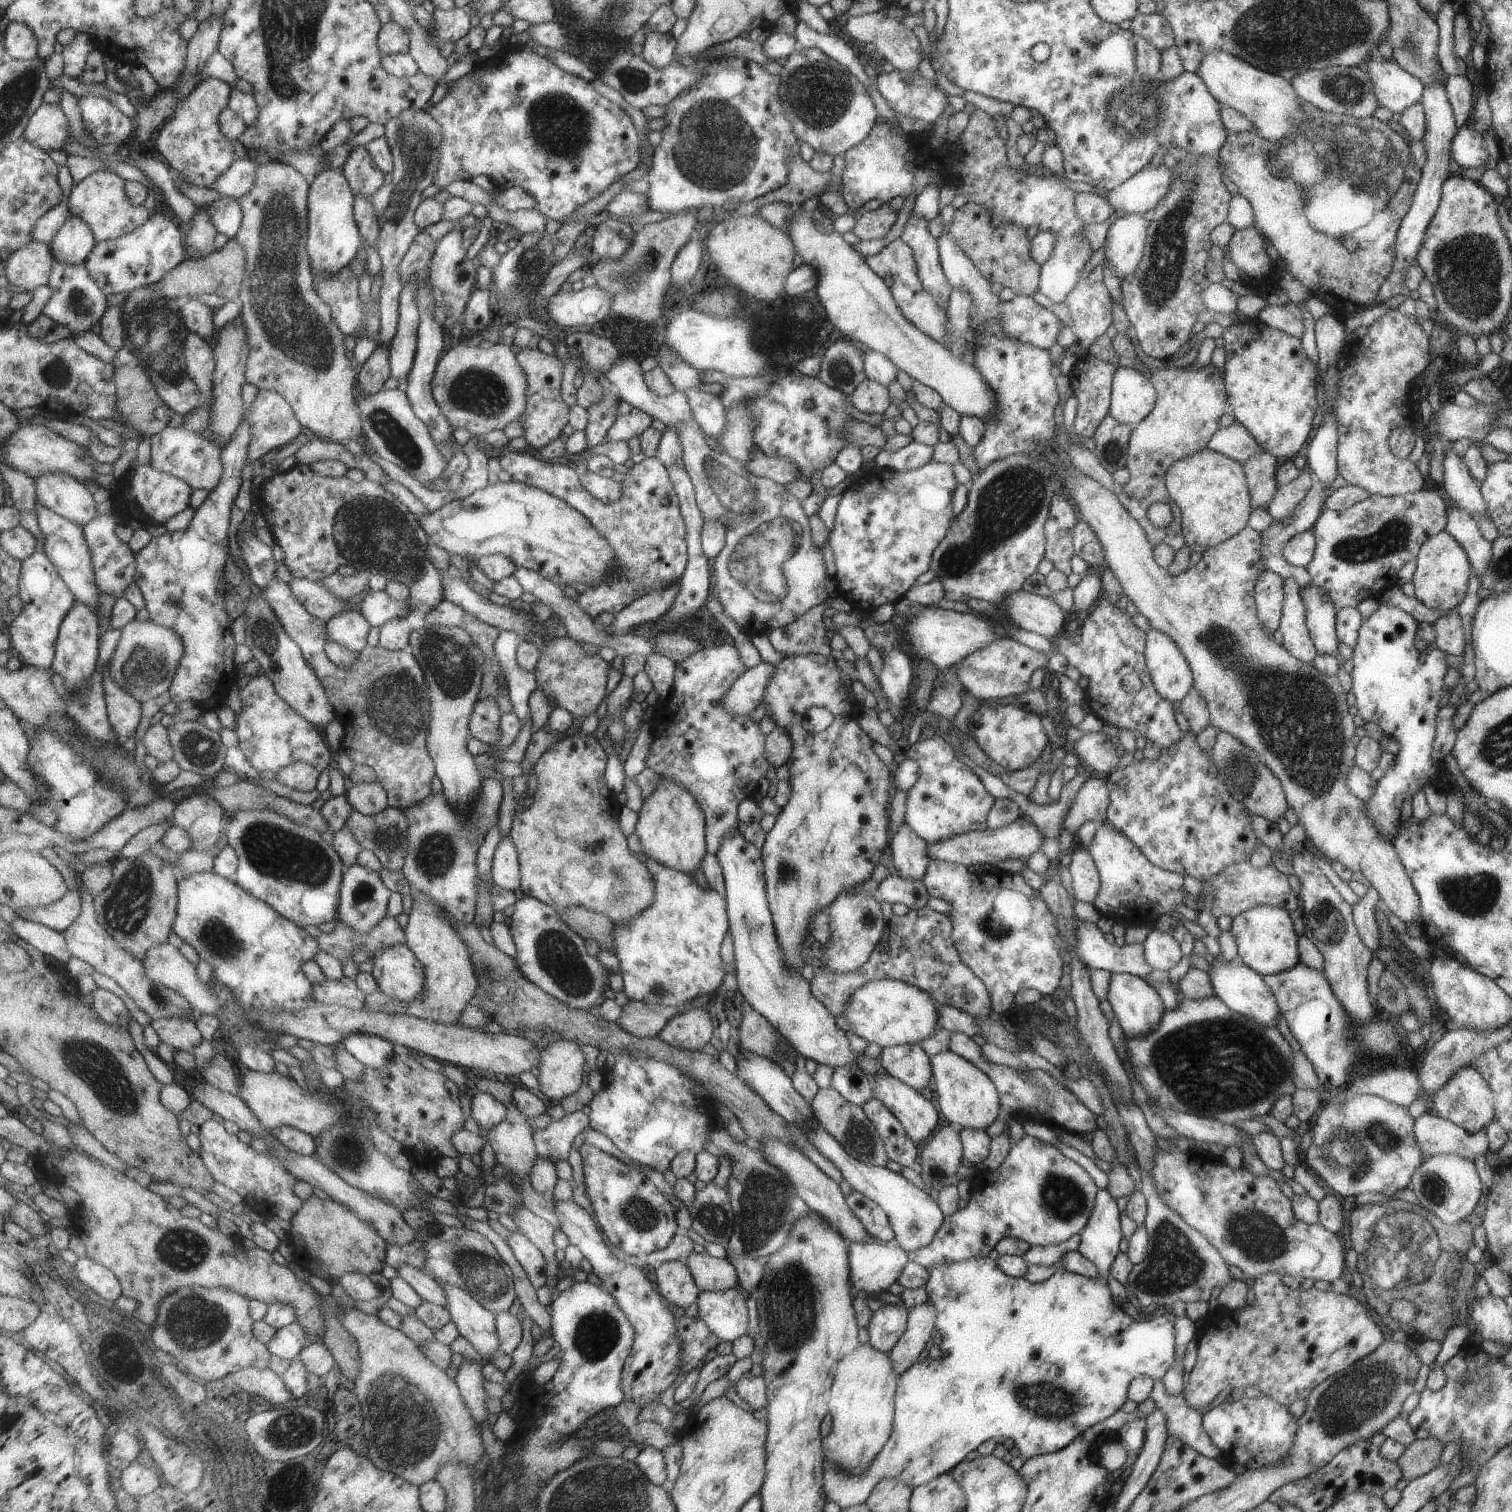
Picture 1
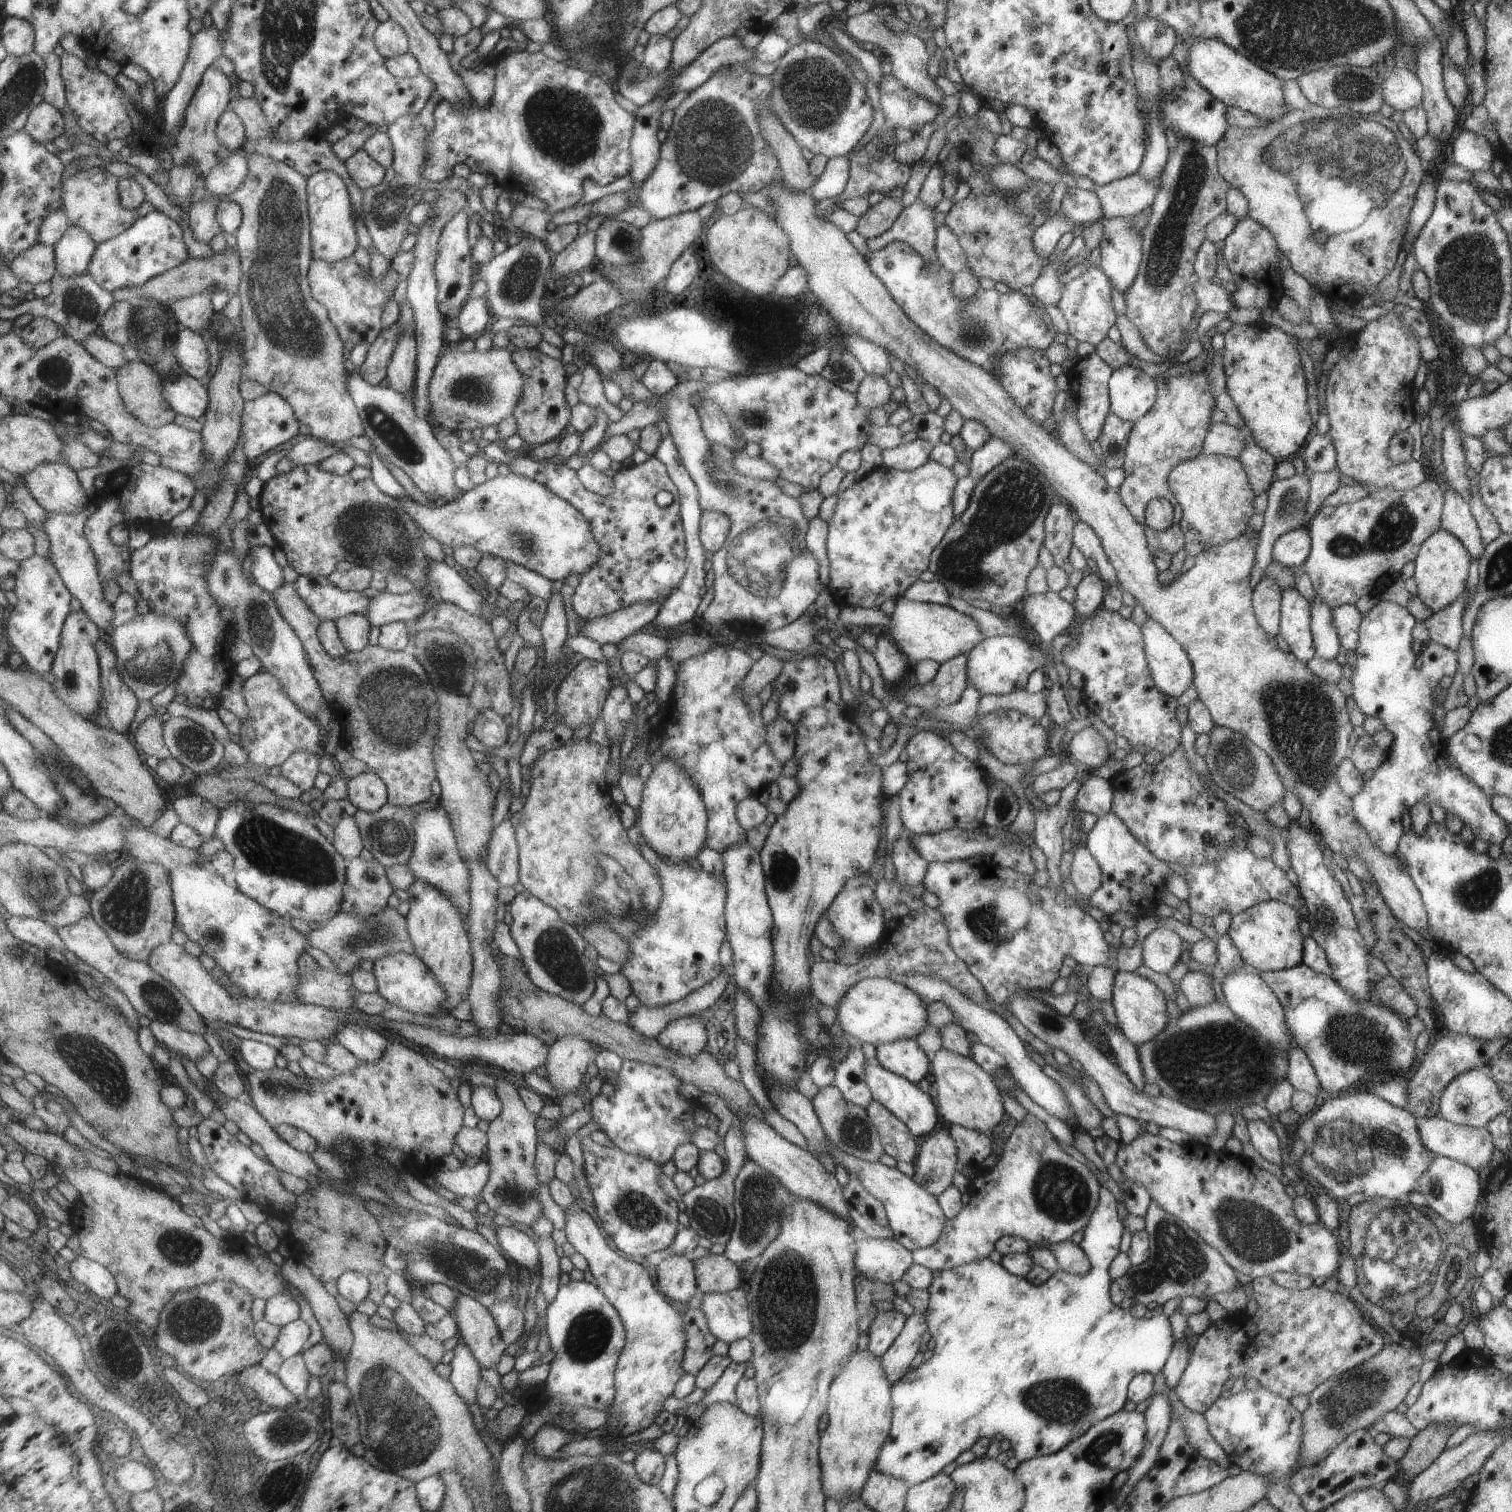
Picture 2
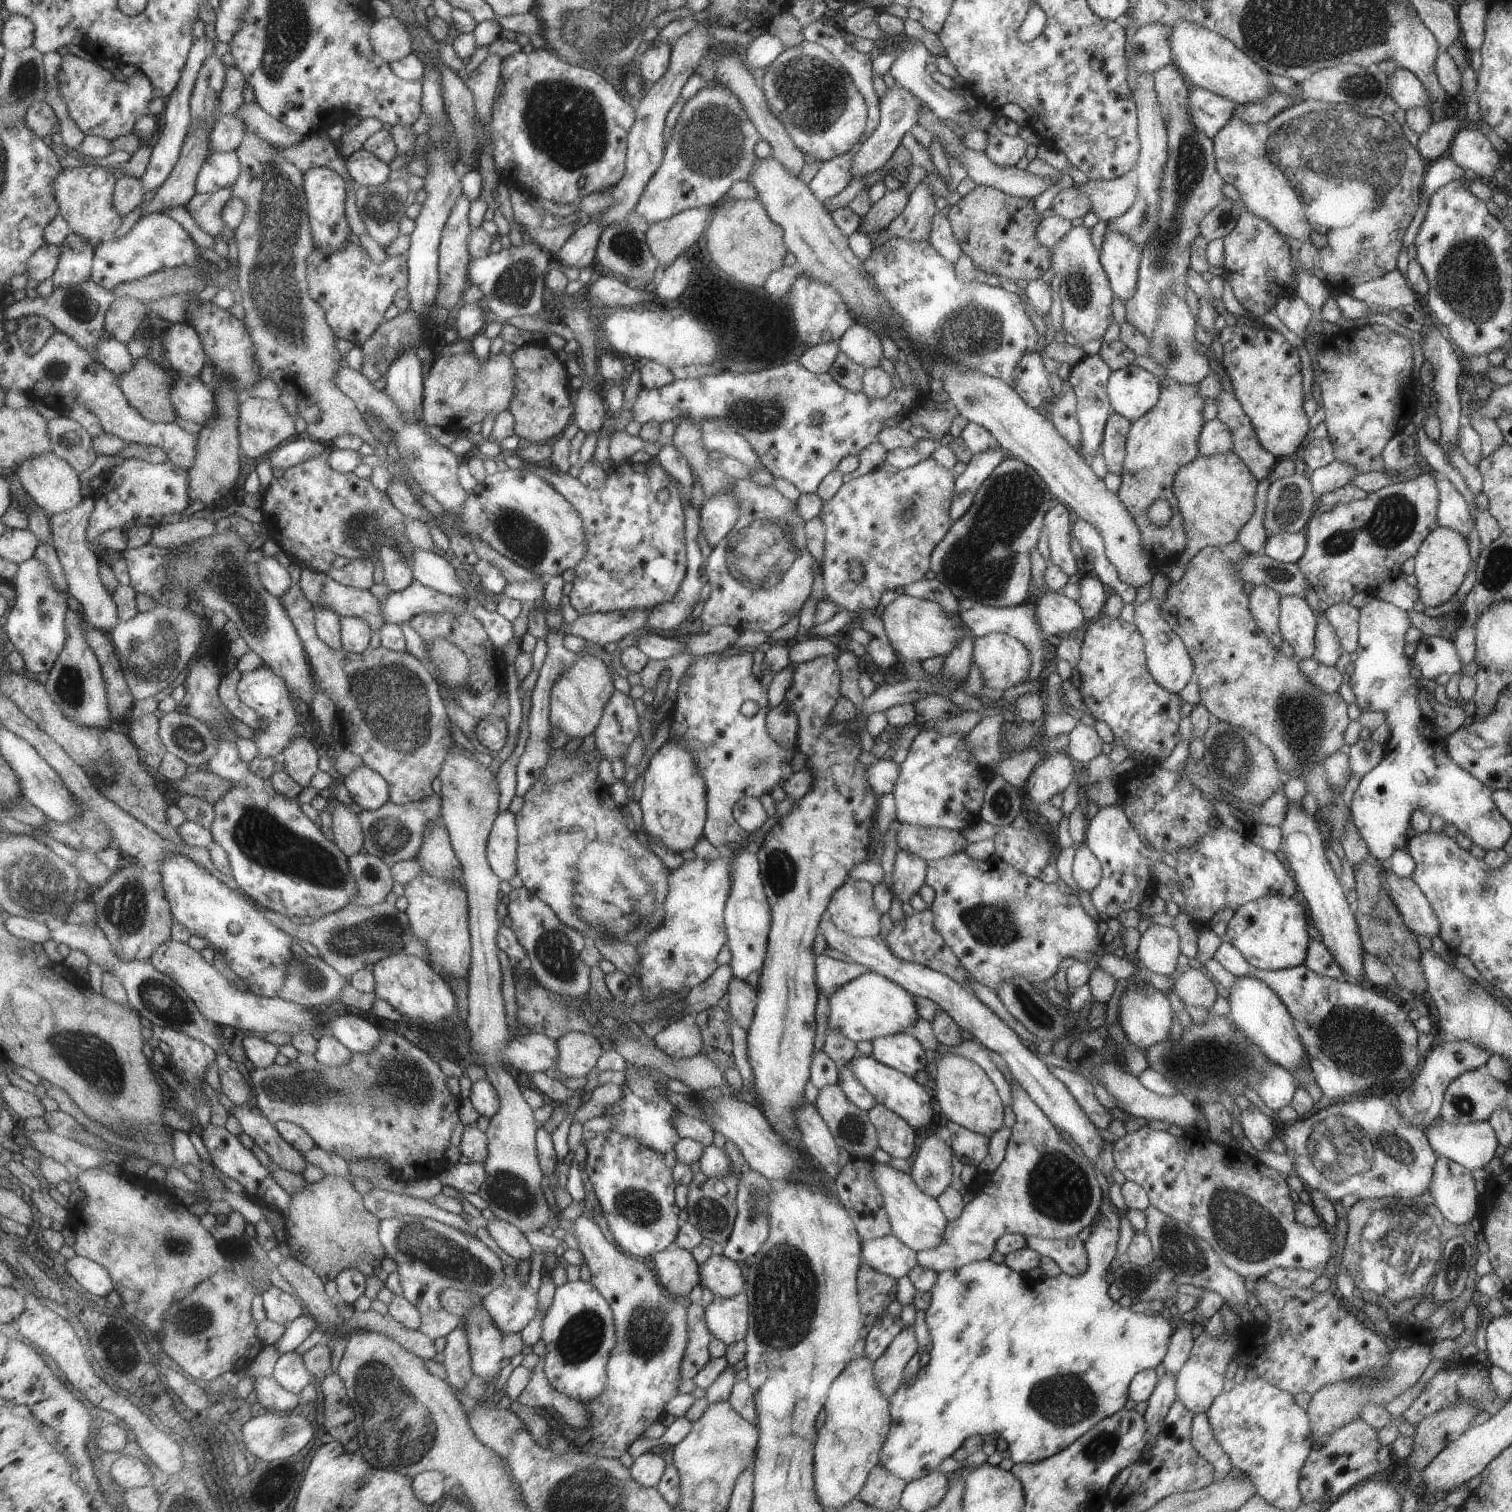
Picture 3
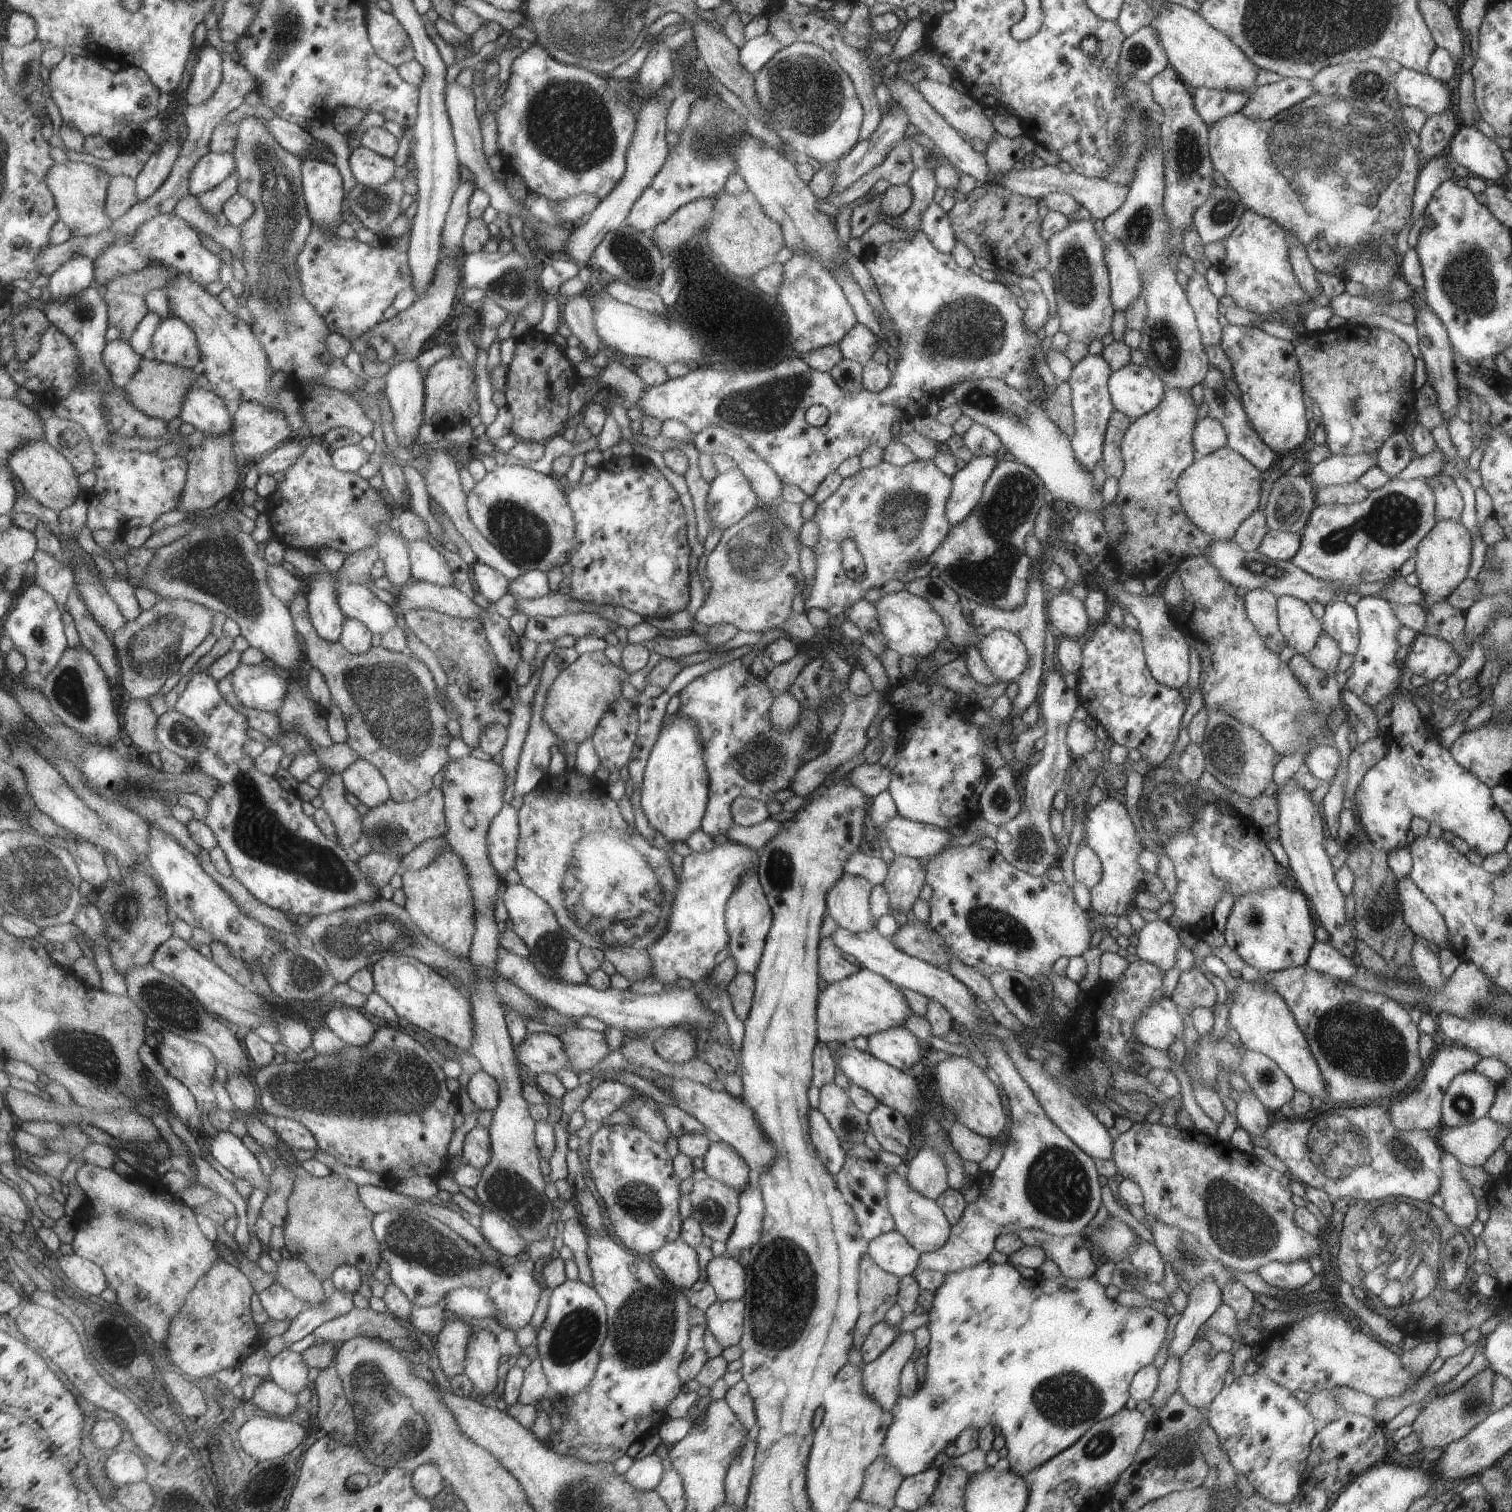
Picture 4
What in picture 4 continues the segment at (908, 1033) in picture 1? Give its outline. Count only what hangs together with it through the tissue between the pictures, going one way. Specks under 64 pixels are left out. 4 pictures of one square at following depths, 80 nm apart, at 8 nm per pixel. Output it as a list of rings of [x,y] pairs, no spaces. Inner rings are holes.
[[[861,968],[852,976],[827,984],[824,990],[817,994],[815,1014],[818,1041],[825,1044],[829,1042],[850,1044],[857,1036],[868,1038],[875,1032],[903,1026],[905,1018],[912,1013],[896,985]]]

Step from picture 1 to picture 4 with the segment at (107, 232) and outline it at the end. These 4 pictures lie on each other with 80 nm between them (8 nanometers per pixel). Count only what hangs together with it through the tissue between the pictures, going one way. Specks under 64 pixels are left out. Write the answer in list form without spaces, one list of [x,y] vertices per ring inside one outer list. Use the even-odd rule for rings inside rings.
[[[55,162],[49,168],[47,184],[55,196],[60,219],[71,228],[74,237],[103,234],[105,230],[109,230],[109,226],[113,226],[113,218],[107,214],[109,180],[111,175],[105,170],[83,162]]]

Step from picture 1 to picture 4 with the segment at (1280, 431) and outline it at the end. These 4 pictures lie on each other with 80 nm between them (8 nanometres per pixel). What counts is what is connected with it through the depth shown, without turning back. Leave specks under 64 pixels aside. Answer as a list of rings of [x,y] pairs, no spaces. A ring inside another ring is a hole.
[[[1227,325],[1222,328],[1220,346],[1231,363],[1240,404],[1255,434],[1277,457],[1292,454],[1305,440],[1308,424],[1293,345],[1256,327]]]

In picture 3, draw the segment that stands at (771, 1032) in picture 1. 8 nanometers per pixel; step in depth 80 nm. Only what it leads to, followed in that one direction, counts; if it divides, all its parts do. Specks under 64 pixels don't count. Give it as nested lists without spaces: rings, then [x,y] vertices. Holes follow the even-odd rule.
[[[733,977],[729,981],[725,998],[729,1016],[746,1032],[753,1020],[756,992],[745,981]]]

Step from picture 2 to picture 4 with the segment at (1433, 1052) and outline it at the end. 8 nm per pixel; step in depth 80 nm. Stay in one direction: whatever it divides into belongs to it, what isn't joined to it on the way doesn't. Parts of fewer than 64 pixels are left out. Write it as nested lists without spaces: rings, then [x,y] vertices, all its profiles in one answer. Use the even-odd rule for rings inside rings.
[[[1445,1042],[1444,1045],[1435,1052],[1433,1060],[1427,1064],[1425,1072],[1423,1072],[1423,1080],[1419,1082],[1419,1086],[1415,1090],[1411,1090],[1409,1094],[1405,1094],[1403,1098],[1395,1100],[1387,1112],[1389,1112],[1389,1120],[1393,1130],[1399,1132],[1408,1130],[1425,1129],[1427,1132],[1438,1126],[1440,1123],[1440,1105],[1443,1094],[1446,1094],[1449,1082],[1460,1073],[1471,1071],[1482,1060],[1477,1052],[1469,1050],[1468,1047],[1462,1045],[1453,1045]]]

